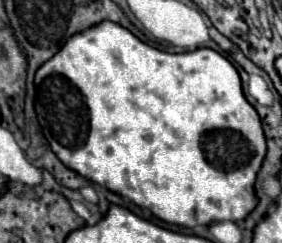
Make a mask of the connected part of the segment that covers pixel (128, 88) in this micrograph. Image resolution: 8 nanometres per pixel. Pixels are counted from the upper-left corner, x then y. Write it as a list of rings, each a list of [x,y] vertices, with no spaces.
[[[106,21],[106,23],[98,23],[98,27],[90,27],[88,31],[78,33],[72,39],[68,39],[66,45],[36,71],[34,83],[36,83],[36,95],[38,95],[36,113],[38,113],[38,121],[40,121],[44,137],[48,139],[56,157],[66,167],[70,167],[78,175],[86,177],[88,181],[98,183],[100,187],[106,187],[106,189],[130,199],[138,207],[150,209],[158,219],[162,219],[166,223],[176,223],[182,227],[198,227],[198,225],[208,227],[210,223],[216,223],[216,221],[234,221],[236,223],[236,221],[242,221],[258,205],[254,183],[256,183],[256,175],[266,157],[266,139],[264,139],[262,123],[260,123],[256,109],[244,97],[242,81],[240,81],[236,67],[228,59],[224,59],[220,53],[216,53],[214,49],[166,53],[166,51],[154,49],[154,47],[142,43],[128,29]]]

